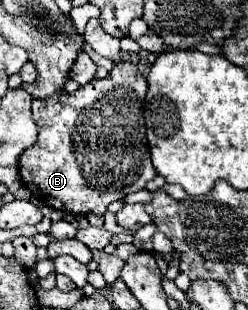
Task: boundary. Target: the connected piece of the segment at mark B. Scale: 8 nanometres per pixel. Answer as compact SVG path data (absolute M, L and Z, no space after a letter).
M118 61L104 79L94 79L70 95L64 93L46 101L34 101L32 115L38 125L38 139L20 155L18 161L20 177L32 191L32 195L54 209L68 211L74 215L104 215L106 207L112 201L118 201L128 193L144 189L144 185L156 177L142 115L146 89L146 79L138 71L138 67L130 61Z

